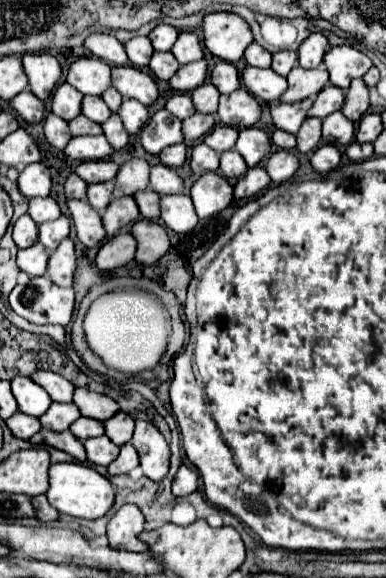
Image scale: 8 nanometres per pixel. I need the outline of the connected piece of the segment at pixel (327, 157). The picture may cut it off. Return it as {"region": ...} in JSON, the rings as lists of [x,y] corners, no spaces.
{"region":[[[322,144],[310,158],[310,164],[316,172],[320,174],[326,174],[330,170],[334,170],[338,164],[340,164],[340,152],[334,144]]]}

